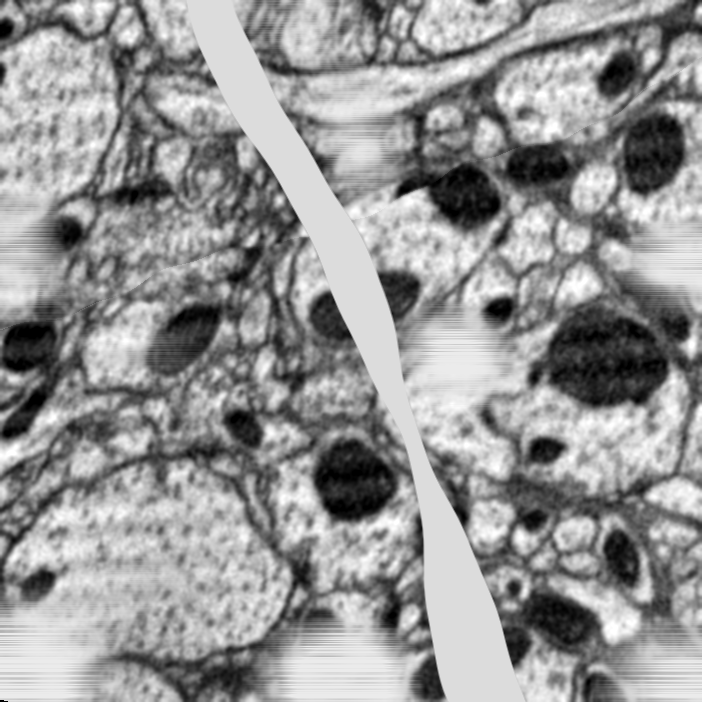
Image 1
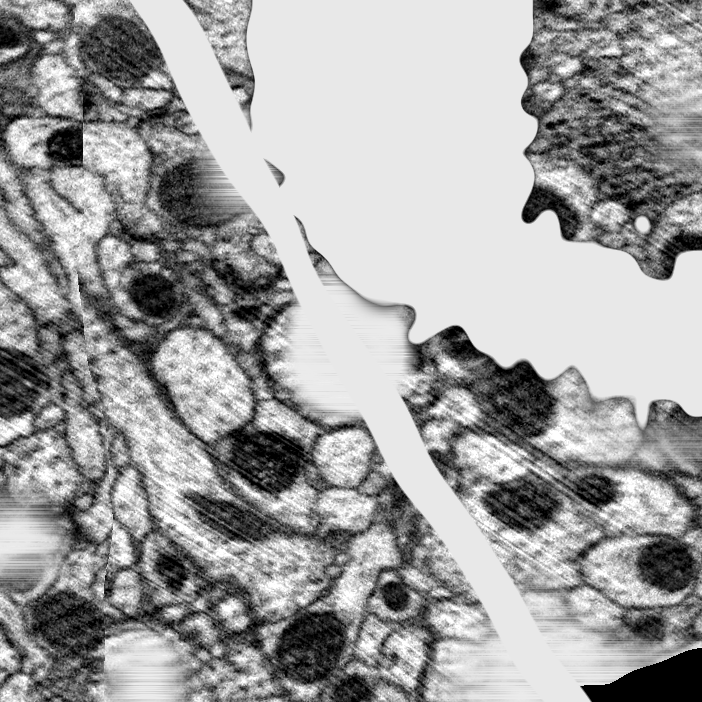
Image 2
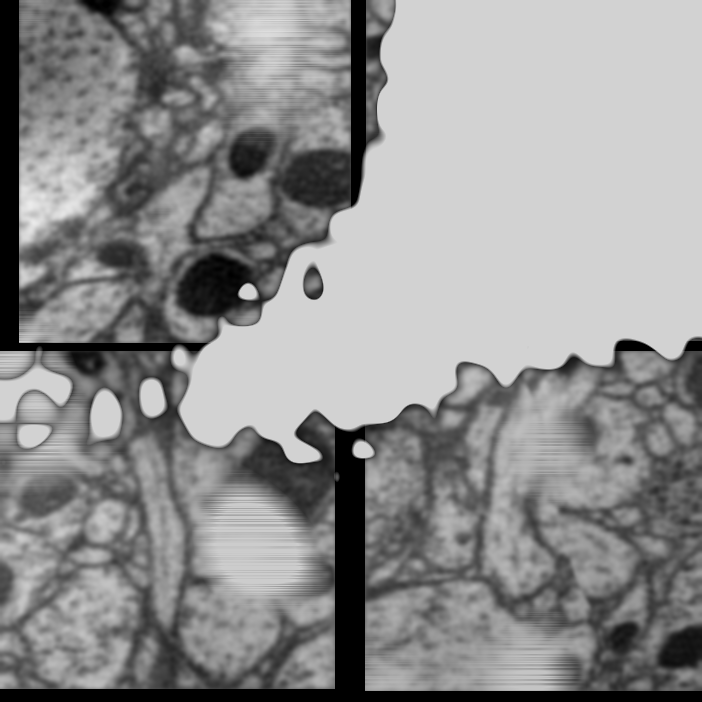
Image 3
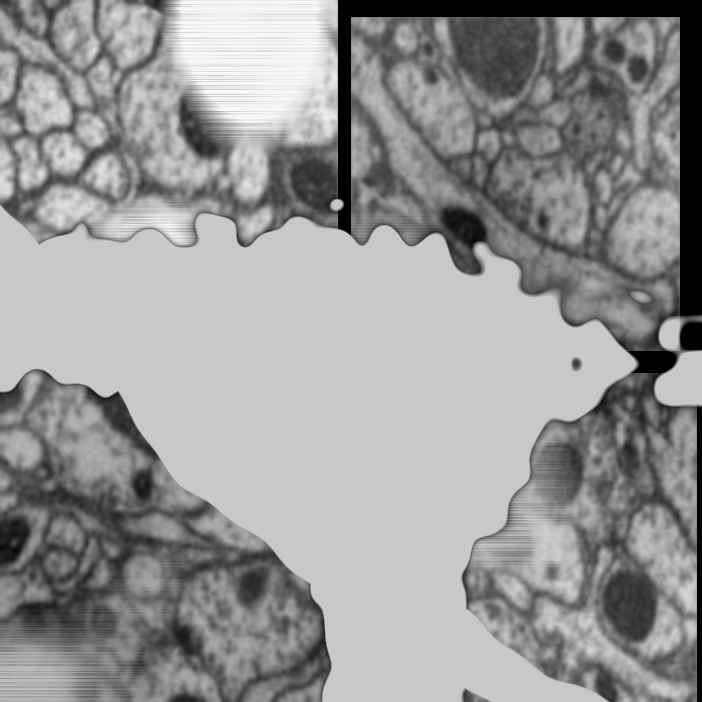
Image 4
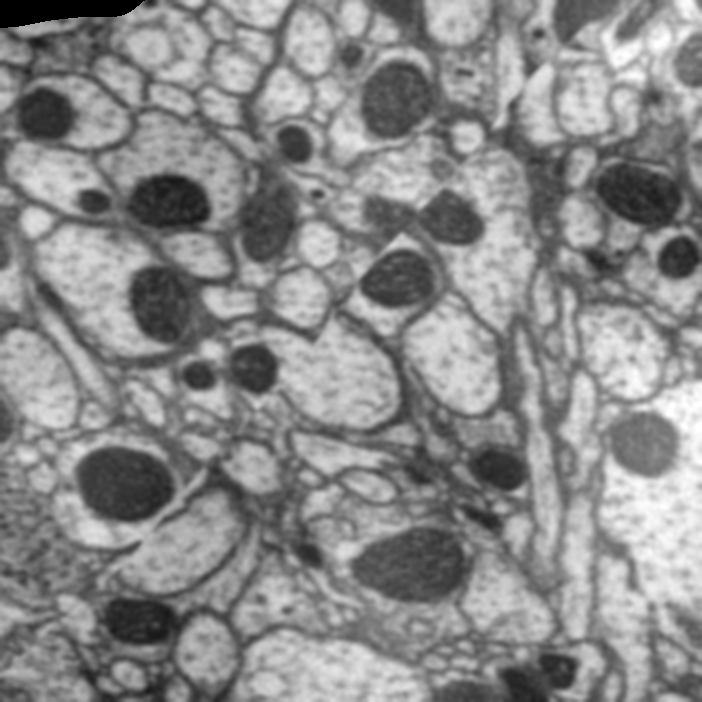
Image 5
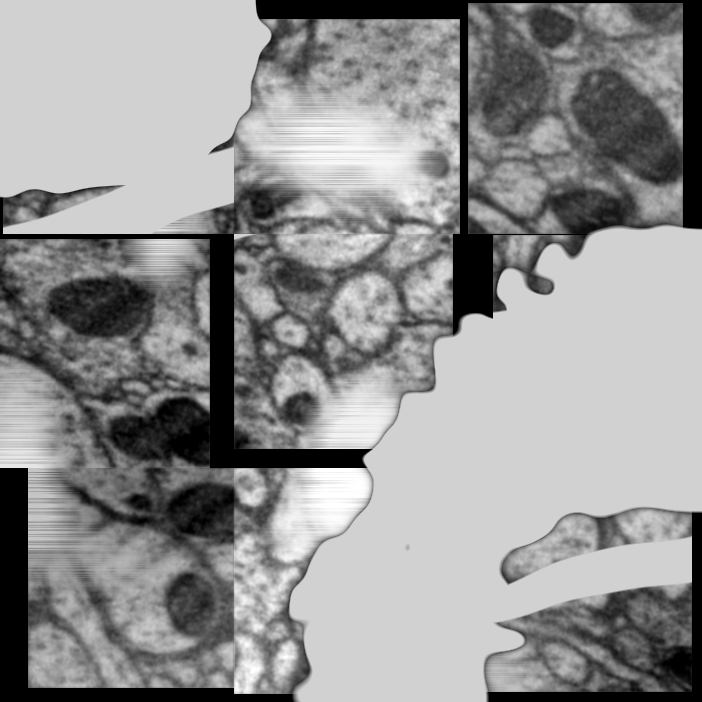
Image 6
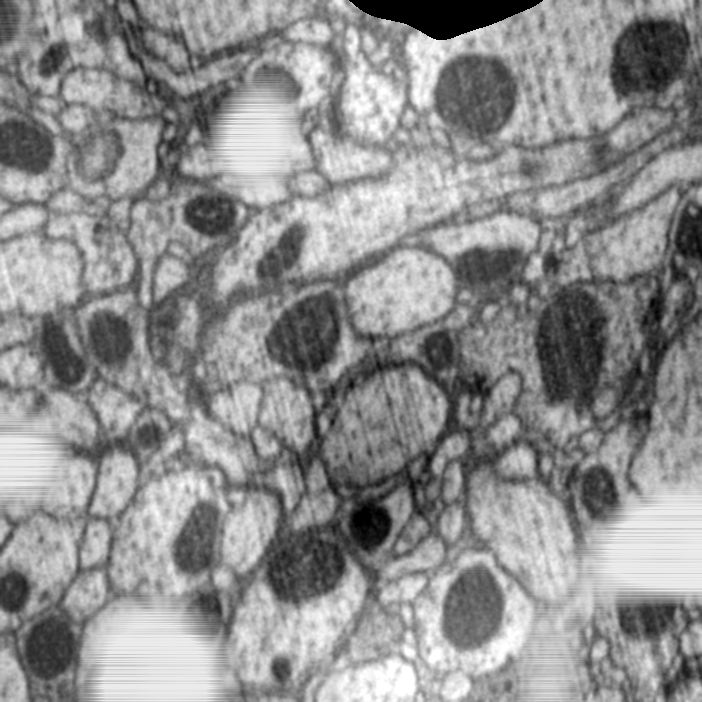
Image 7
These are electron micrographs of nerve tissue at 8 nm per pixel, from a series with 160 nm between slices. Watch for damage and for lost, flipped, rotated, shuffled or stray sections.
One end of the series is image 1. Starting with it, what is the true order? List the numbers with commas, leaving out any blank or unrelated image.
1, 4, 3, 6, 5, 2, 7

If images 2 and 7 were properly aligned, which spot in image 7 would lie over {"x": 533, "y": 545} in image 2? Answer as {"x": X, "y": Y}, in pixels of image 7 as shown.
{"x": 154, "y": 553}

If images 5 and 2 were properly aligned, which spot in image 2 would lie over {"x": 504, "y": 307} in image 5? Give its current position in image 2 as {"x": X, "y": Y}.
{"x": 172, "y": 451}

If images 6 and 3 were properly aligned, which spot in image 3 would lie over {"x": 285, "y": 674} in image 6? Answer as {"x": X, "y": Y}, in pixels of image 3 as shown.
{"x": 128, "y": 582}

